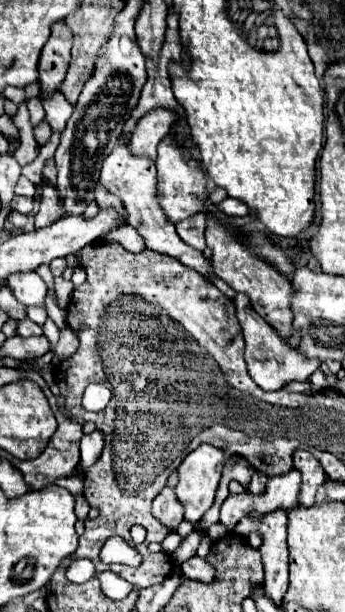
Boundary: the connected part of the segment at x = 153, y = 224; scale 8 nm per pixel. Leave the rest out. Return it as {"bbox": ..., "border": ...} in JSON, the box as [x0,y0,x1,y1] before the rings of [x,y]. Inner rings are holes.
{"bbox":[99,145,213,279],"border":[[[115,145],[115,149],[107,155],[107,159],[103,161],[103,167],[101,167],[101,177],[99,177],[99,183],[105,185],[105,189],[113,195],[117,195],[125,209],[127,209],[127,215],[133,217],[133,227],[141,233],[141,237],[145,239],[145,245],[147,249],[153,249],[153,251],[159,251],[159,253],[165,253],[165,255],[171,255],[175,259],[179,259],[181,263],[185,263],[187,267],[199,271],[205,279],[209,279],[209,275],[213,273],[211,269],[211,263],[203,257],[201,251],[189,247],[187,243],[181,243],[181,239],[177,239],[177,231],[175,231],[175,225],[171,221],[165,219],[159,203],[155,201],[155,163],[147,157],[135,157],[129,153],[127,145]]]}

